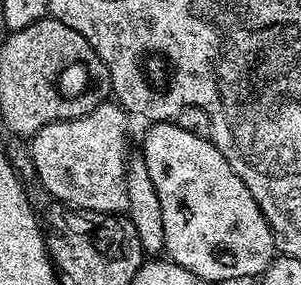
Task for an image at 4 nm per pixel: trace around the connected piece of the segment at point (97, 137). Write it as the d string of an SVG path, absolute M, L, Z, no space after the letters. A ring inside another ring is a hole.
M105 103L94 107L94 111L90 111L81 117L50 123L39 129L30 138L30 156L34 177L40 180L41 187L52 196L53 202L85 213L127 214L126 175L128 174L130 156L128 120L130 120L129 114L119 104Z

